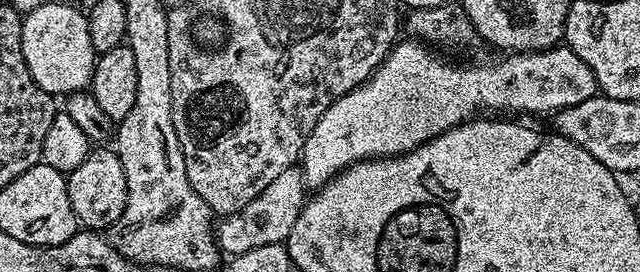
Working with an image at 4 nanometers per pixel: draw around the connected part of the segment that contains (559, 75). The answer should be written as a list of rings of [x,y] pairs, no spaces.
[[[419,40],[407,41],[397,41],[388,57],[361,86],[333,97],[330,108],[326,108],[318,124],[314,124],[314,132],[310,132],[298,163],[309,191],[319,190],[334,175],[355,162],[365,162],[367,158],[391,158],[410,152],[442,132],[483,115],[480,114],[483,110],[505,110],[508,116],[516,116],[516,113],[554,116],[559,110],[574,108],[574,104],[582,104],[582,100],[590,100],[598,94],[594,72],[590,72],[590,68],[586,68],[586,64],[582,64],[575,52],[564,44],[528,54],[512,52],[500,56],[497,62],[455,66],[433,47]]]

